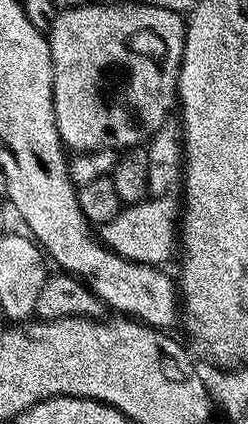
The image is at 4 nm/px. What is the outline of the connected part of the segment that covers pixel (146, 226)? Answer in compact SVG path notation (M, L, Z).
M174 194L144 197L139 203L120 206L113 221L98 224L97 235L104 247L134 263L167 265L177 255L177 224L181 219L181 203Z

